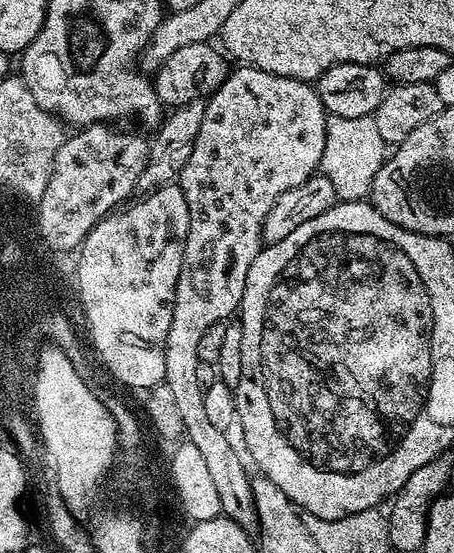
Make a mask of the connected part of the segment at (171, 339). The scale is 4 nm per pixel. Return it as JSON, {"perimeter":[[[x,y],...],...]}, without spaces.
{"perimeter":[[[238,66],[235,72],[233,69],[213,96],[205,101],[205,105],[204,122],[200,122],[196,146],[192,146],[192,154],[188,157],[180,177],[180,187],[188,202],[190,225],[182,251],[182,269],[174,290],[174,303],[166,334],[164,388],[170,391],[170,396],[174,399],[172,408],[184,429],[185,439],[194,444],[196,450],[200,450],[200,455],[208,466],[212,486],[216,486],[216,494],[220,498],[221,515],[241,521],[245,512],[250,514],[254,511],[251,479],[246,476],[246,468],[242,465],[237,450],[230,445],[229,435],[205,420],[204,388],[203,385],[198,385],[200,337],[204,330],[208,330],[208,326],[222,324],[233,312],[235,315],[239,311],[246,275],[264,247],[262,223],[265,216],[285,192],[306,183],[319,171],[324,154],[328,113],[320,102],[317,91],[307,81],[277,76],[249,66]]]}

